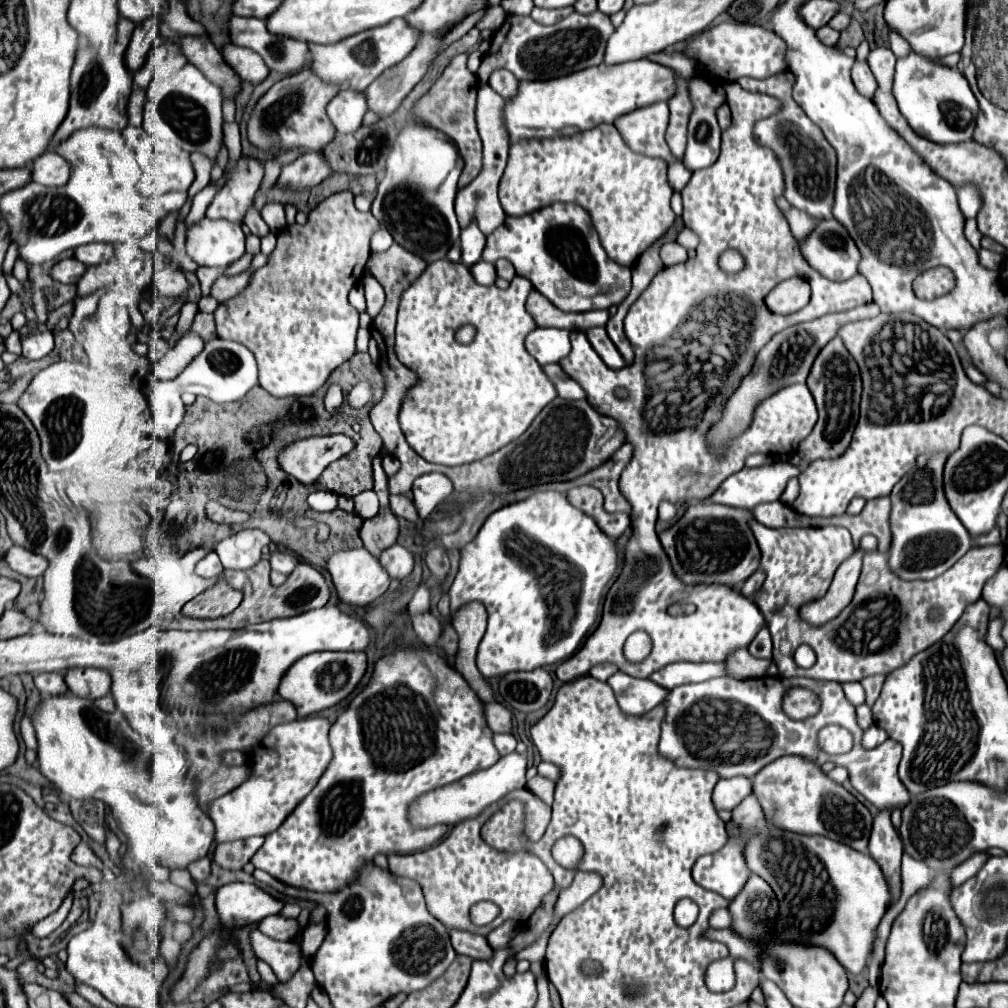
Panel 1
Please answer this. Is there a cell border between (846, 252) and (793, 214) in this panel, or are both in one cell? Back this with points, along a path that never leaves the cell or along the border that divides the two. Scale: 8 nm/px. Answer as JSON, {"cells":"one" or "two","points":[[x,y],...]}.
{"cells":"two","points":[[797,241],[802,241],[804,238],[806,238],[806,236],[808,236],[808,234],[810,234],[810,232],[815,228],[817,221]]}

